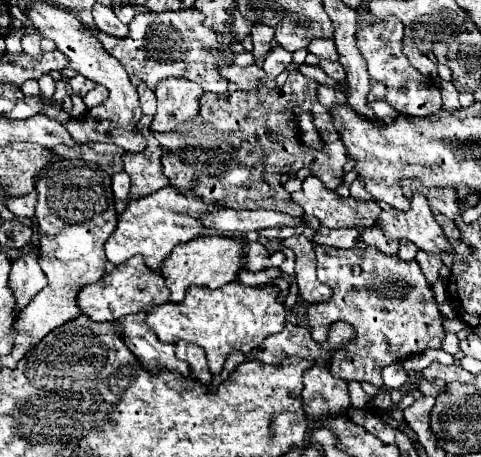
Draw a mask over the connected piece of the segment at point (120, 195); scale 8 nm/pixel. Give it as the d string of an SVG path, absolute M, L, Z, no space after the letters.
M124 172L114 174L112 176L112 190L114 190L114 196L116 196L114 208L120 214L128 206L128 200L130 200L130 196L128 196L128 192L130 192L130 178Z

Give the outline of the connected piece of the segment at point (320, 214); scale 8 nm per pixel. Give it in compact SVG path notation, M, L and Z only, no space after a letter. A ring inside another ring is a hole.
M316 176L304 178L302 190L294 192L292 200L300 204L308 216L316 216L326 228L374 226L380 216L376 200L342 198L338 192L328 190Z

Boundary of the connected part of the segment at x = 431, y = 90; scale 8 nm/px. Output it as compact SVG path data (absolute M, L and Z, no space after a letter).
M360 14L360 30L356 34L358 48L362 56L368 62L368 74L370 74L370 94L368 100L384 100L392 108L396 108L400 114L406 116L430 116L436 114L442 108L442 98L436 86L430 84L430 78L420 74L404 56L402 52L402 38L404 38L404 26L398 18L386 18L386 20L374 20L370 14Z

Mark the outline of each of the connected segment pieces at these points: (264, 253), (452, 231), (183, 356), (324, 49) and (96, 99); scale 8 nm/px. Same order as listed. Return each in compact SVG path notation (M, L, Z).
M248 242L246 244L246 256L248 256L248 270L252 270L252 272L256 272L256 268L258 270L262 270L262 268L266 268L266 266L278 266L280 264L280 260L284 258L284 254L282 252L268 252L268 248L266 246L262 246L260 242Z
M436 214L436 222L442 226L442 230L444 230L444 234L450 238L450 240L460 240L460 230L456 228L456 224L450 220L450 218L446 218L444 214Z
M180 340L180 342L176 344L176 356L178 356L180 360L186 360L186 362L190 364L192 376L194 376L196 380L200 380L204 386L210 384L212 374L210 374L208 366L206 366L206 356L204 356L204 350L202 350L200 346L188 344L188 342Z
M312 40L312 44L308 46L308 52L320 56L320 58L328 58L328 60L338 60L338 52L334 46L334 40Z
M96 86L96 88L90 90L82 100L84 100L84 104L86 104L88 108L92 108L92 106L102 104L106 98L108 98L108 90L106 90L104 86Z

